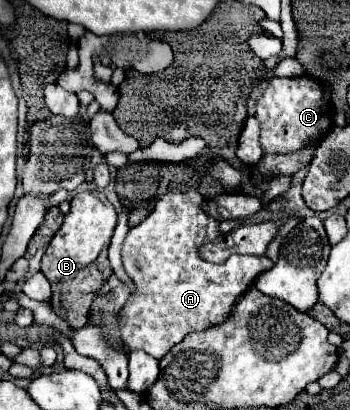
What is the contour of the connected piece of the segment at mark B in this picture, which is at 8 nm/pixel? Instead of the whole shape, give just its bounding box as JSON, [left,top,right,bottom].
[42,190,116,328]

